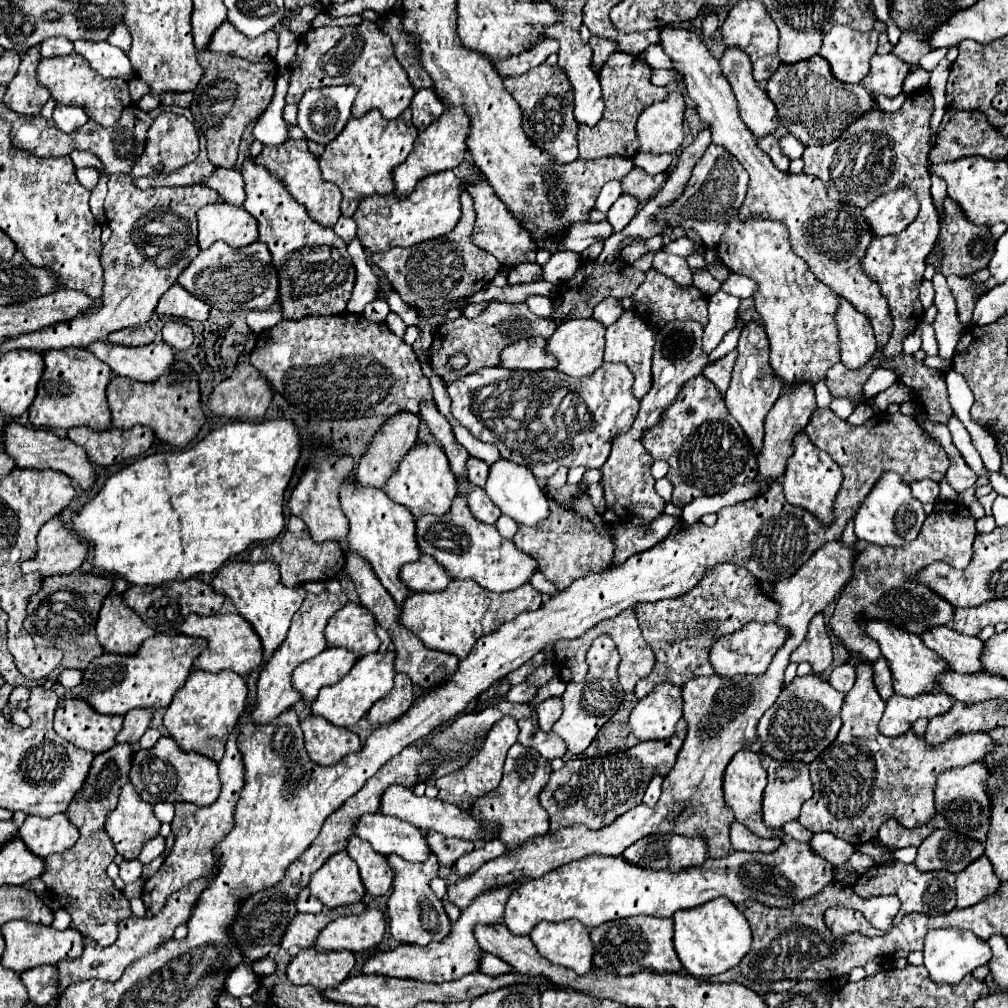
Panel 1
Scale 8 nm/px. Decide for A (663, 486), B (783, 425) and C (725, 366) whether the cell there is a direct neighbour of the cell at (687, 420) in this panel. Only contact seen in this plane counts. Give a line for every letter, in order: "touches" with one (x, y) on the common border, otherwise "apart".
A: touches (672, 487)
B: touches (757, 466)
C: touches (713, 384)

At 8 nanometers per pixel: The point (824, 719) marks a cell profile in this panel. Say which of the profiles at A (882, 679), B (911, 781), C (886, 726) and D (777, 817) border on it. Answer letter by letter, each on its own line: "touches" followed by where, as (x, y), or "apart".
A: apart
B: touches (838, 731)
C: apart
D: touches (788, 759)

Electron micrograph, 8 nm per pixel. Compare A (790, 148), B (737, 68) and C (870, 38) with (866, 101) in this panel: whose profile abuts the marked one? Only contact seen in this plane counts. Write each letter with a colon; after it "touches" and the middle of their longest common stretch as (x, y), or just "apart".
A: touches (797, 138)
B: touches (773, 104)
C: touches (833, 75)

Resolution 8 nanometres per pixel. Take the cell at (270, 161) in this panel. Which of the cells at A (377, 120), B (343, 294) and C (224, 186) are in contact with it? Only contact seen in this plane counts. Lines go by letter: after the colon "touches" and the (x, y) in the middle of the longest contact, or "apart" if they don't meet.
A: touches (332, 183)
B: touches (291, 194)
C: apart

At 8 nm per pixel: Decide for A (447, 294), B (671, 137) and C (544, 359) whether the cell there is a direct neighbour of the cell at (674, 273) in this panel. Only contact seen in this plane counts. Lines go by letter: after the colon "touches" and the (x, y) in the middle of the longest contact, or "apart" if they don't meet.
A: apart
B: apart
C: apart

